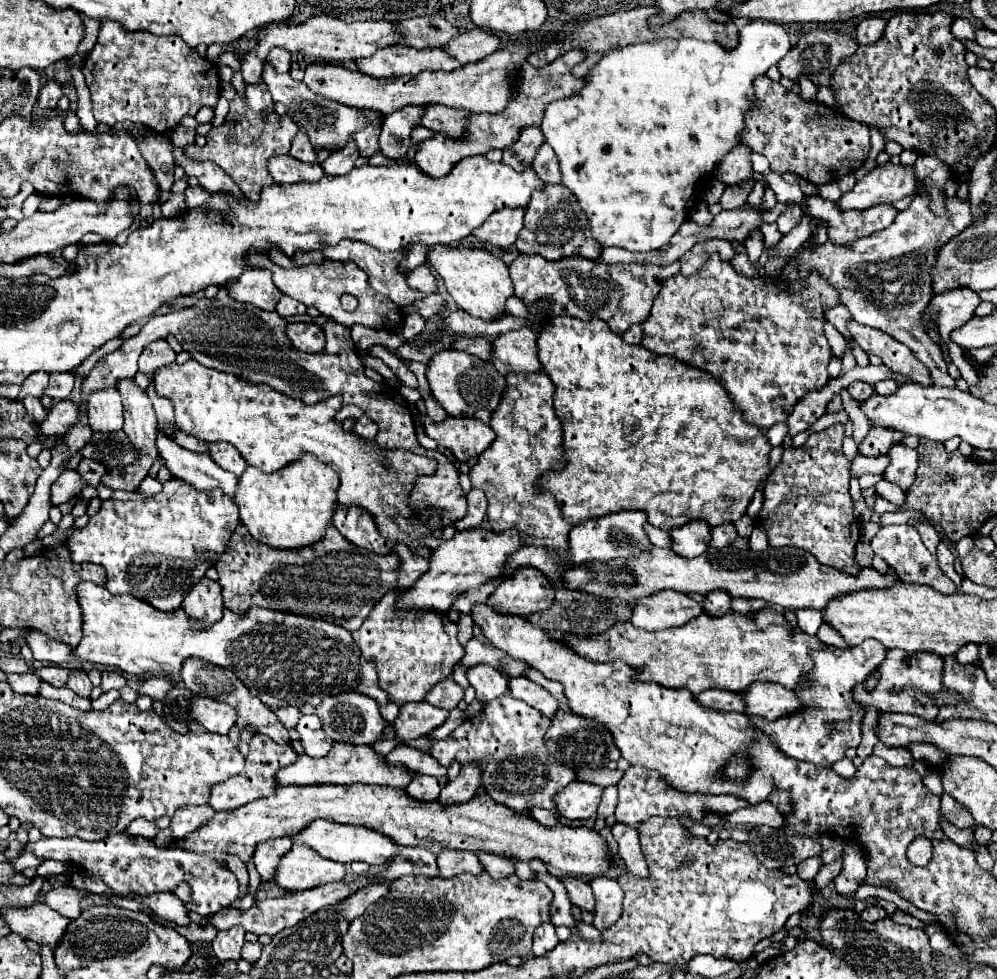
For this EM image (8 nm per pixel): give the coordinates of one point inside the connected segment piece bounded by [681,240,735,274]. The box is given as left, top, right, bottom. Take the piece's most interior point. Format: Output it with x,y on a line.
701,251

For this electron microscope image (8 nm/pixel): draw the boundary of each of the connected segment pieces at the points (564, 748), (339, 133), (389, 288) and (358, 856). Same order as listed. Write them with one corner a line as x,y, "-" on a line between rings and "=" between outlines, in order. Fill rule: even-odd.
529,668
525,672
525,678
543,686
559,702
559,710
555,712
549,730
545,732
545,744
547,744
549,752
553,754
555,762
559,762
571,770
579,770
583,766
605,768
609,762
617,762
621,758
619,750
615,750
615,744
611,742
611,734
607,734
607,730
603,730
603,726
599,726
599,722
589,722
585,718
575,718
575,714
569,714
567,698
563,694
563,688
557,682
547,682
547,678
543,678
543,674
539,674
533,668
=
265,64
265,68
263,68
263,82
265,82
273,102
281,102
287,106
287,116
299,126
299,130
303,130
311,138
311,142
317,150
319,148
333,150
335,146
339,146
339,148
345,146
351,140
351,132
359,130
359,126
363,126
363,118
359,118
359,110
313,94
303,82
295,82
288,72
283,74
275,72
271,64
=
343,240
339,246
331,248
331,250
323,250
325,256
329,260
339,260
339,262
345,262
345,260
351,260
355,262
369,278
369,286
375,290
375,292
383,292
385,296
389,296
399,308
405,308
409,306
415,298
423,298
423,294
419,290
413,290
409,288
407,284
407,270
399,270
399,260
403,258
403,252
381,252
381,250
375,250
373,246
367,246
367,244
361,244
361,242
351,242
351,240
=
323,820
311,822
311,826
307,826
307,830
295,834
293,842
309,844
323,858
329,858
333,862
341,862
345,866
351,862
367,862
371,866
379,866
379,864
385,864
387,860
391,860
397,850
395,842
391,842
391,838
387,838
385,834
379,834
375,830
363,830
363,826
343,826
343,824
323,822

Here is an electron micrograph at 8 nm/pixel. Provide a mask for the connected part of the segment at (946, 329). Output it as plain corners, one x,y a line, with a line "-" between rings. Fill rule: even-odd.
951,290
941,296
933,296
925,314
925,318
935,320
935,328
941,338
949,338
949,334
961,328
965,322
973,318
975,308
981,304
979,296
971,290

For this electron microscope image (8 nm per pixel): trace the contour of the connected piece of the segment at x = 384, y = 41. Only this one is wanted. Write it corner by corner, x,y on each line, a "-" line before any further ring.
311,16
309,20
305,20
303,24
269,24
265,28
259,30
259,42
257,48
251,50
247,54
247,58
241,62
243,68
243,78
247,84
257,84
261,82
261,64
263,58
267,56
267,52
275,46
281,46
289,52
303,52
307,56
313,58
321,58
321,60
337,60
337,62
345,62
345,60
359,60
359,58
369,58
373,56
379,48
387,48
387,46
395,46
401,44
403,36
401,32
391,24
391,22
343,22
331,16

